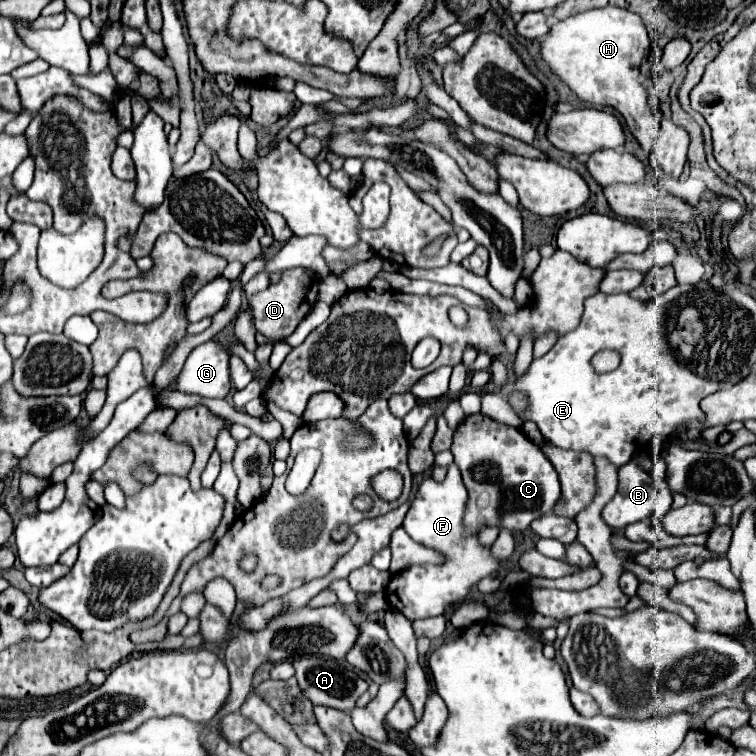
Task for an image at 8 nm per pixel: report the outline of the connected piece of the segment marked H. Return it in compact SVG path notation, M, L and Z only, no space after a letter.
M606 6L606 8L588 10L572 18L566 18L562 22L556 22L548 32L548 36L542 40L542 58L576 92L580 100L598 104L598 106L612 106L614 110L618 110L624 116L628 130L638 138L642 148L652 152L656 142L656 132L658 132L658 120L650 106L650 92L640 82L640 66L648 60L650 46L652 42L650 42L646 24L638 14L624 8Z

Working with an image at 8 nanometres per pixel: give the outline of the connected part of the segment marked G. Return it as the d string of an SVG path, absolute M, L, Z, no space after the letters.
M216 340L196 346L174 388L204 398L226 398L230 390L230 354L226 348Z

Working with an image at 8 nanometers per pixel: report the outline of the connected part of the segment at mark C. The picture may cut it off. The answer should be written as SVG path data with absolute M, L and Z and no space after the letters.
M484 414L468 416L460 424L460 428L454 432L452 454L454 462L462 472L462 480L468 488L468 512L464 520L468 528L472 528L474 532L478 532L478 528L482 526L498 526L498 528L506 526L510 530L526 530L532 520L552 510L556 500L560 498L558 474L552 468L550 460L540 452L540 448L518 428L500 424Z

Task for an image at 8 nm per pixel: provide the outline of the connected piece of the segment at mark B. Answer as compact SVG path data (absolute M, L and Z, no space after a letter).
M632 460L618 470L618 492L614 500L608 502L608 506L604 506L602 516L610 528L622 530L628 524L646 520L648 516L664 516L670 508L672 508L672 492L668 490L668 484L652 478L636 460Z

